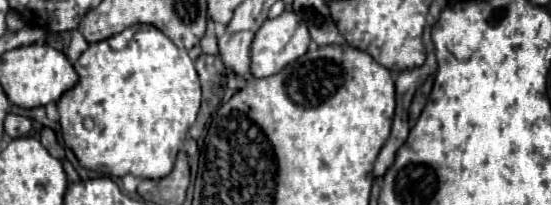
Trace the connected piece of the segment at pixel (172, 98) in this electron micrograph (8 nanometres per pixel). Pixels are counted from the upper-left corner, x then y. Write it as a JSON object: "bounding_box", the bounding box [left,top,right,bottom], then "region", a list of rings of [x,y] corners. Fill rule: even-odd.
{"bounding_box":[57,25,201,179],"region":[[[131,25],[119,35],[91,43],[89,49],[75,61],[75,71],[79,81],[59,99],[57,109],[63,141],[75,153],[79,163],[85,169],[113,177],[125,177],[131,173],[143,179],[159,179],[171,173],[175,157],[189,127],[195,123],[201,105],[199,77],[187,51],[175,47],[175,43],[153,25]],[[85,117],[93,119],[93,129],[85,129]]]}

